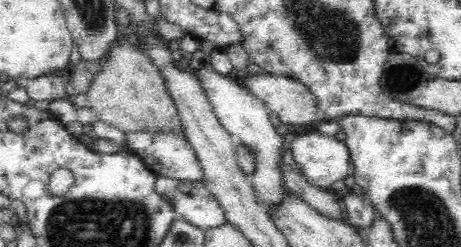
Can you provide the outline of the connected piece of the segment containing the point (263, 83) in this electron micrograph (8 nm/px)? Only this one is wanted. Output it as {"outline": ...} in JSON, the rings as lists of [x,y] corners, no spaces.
{"outline":[[[269,73],[248,74],[243,85],[263,100],[268,111],[277,114],[282,126],[289,123],[307,125],[317,121],[317,96],[301,80]]]}

